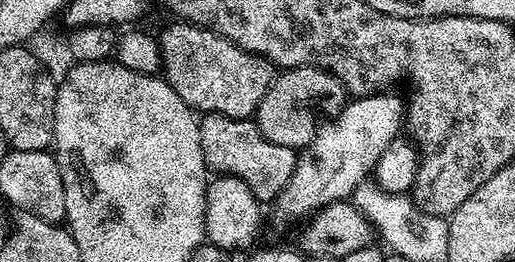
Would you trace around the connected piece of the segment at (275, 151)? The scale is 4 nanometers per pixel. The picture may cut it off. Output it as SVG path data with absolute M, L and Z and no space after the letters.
M206 112L200 117L199 142L203 146L206 169L222 176L243 178L247 186L262 202L274 201L285 188L295 166L298 153L287 146L265 140L252 119L236 120L220 116L217 112Z

